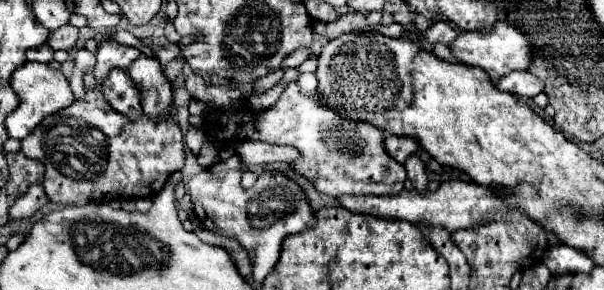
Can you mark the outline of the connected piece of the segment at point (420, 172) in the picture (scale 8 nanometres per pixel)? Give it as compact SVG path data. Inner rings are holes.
M412 155L412 157L406 159L404 167L406 167L406 171L408 171L408 179L412 181L414 189L416 189L418 193L426 193L430 181L428 181L428 175L426 175L426 167L424 167L424 163L422 163L416 155Z

